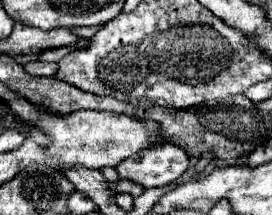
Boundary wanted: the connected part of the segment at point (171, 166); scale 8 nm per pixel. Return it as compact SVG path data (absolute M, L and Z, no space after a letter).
M176 144L142 150L116 166L122 180L132 180L144 188L160 188L178 180L188 168L188 154Z

